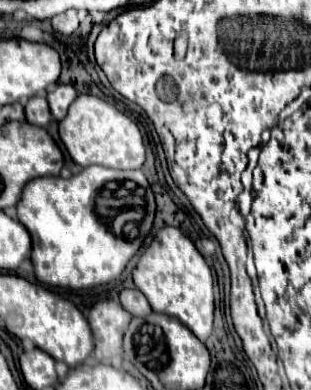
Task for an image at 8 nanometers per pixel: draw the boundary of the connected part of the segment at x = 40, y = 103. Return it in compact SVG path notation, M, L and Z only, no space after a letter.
M35 95L35 99L29 99L25 105L25 115L27 115L27 123L37 125L37 127L47 127L51 121L47 97Z

